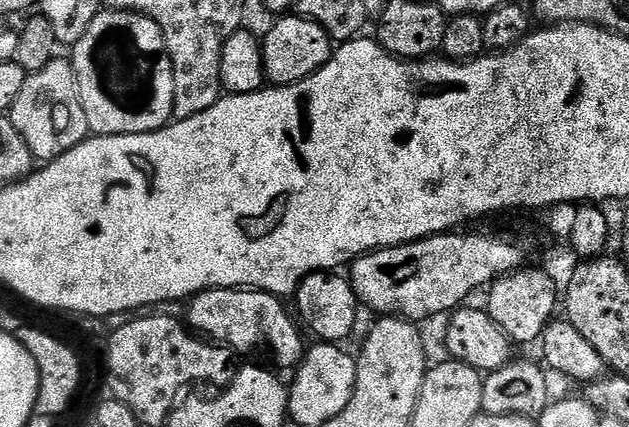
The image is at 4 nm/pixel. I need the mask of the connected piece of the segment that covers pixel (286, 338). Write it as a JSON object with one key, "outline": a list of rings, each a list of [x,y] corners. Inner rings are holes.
{"outline":[[[202,290],[186,303],[185,322],[192,331],[206,336],[212,343],[226,346],[239,356],[264,342],[277,365],[295,368],[303,361],[305,343],[299,335],[300,323],[290,309],[287,311],[283,307],[283,302],[282,297],[266,294],[263,290]]]}

